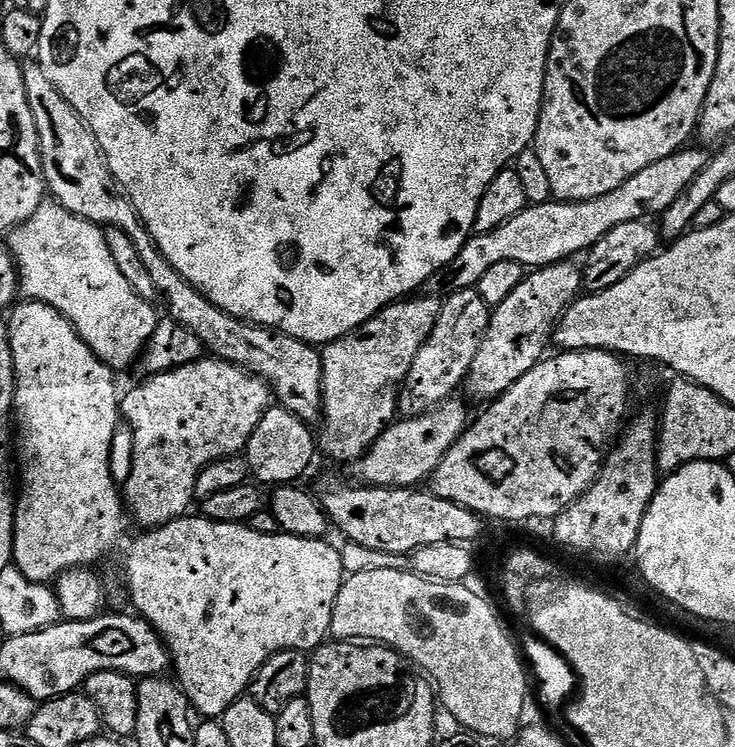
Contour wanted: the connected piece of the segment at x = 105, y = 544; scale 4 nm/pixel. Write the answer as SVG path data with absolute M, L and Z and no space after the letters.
M20 302L11 309L10 319L8 320L8 337L10 338L10 346L12 347L12 357L14 358L14 370L16 371L16 403L14 405L14 428L18 433L18 499L16 502L16 533L12 539L12 558L14 561L15 568L30 580L30 582L40 583L45 585L51 585L55 581L56 577L61 576L63 572L69 572L72 568L82 568L85 566L96 566L99 560L107 558L111 552L116 552L120 548L120 544L124 547L124 576L128 579L128 592L132 595L132 604L137 613L143 616L157 632L160 633L161 637L166 641L168 651L170 653L171 663L174 665L174 672L176 668L175 679L178 681L181 688L184 689L185 696L188 697L188 703L197 713L201 712L201 717L204 718L220 718L227 708L230 707L236 700L241 699L251 689L252 682L255 680L257 674L260 672L260 667L269 660L274 654L279 652L285 652L291 648L295 648L298 652L311 653L313 650L320 647L321 644L325 643L326 630L331 629L332 626L332 607L334 602L338 598L338 590L345 582L346 573L342 566L342 558L340 557L340 548L337 545L328 544L327 539L323 540L311 540L310 538L298 538L297 536L289 536L287 534L277 534L275 536L263 536L255 532L251 526L245 526L244 524L216 524L213 520L204 519L203 515L196 514L185 514L180 517L179 520L171 520L168 524L163 524L160 528L153 528L151 530L141 531L141 536L136 536L131 540L130 537L124 536L128 532L128 524L130 525L129 517L126 515L126 505L121 489L118 487L118 480L112 477L112 439L116 436L116 420L121 419L120 414L120 400L118 399L118 392L116 396L116 380L114 377L113 369L107 368L104 363L98 359L95 354L90 350L90 346L86 346L86 342L82 342L82 338L74 330L74 326L69 322L64 315L58 310L54 310L49 304L37 304L35 302Z

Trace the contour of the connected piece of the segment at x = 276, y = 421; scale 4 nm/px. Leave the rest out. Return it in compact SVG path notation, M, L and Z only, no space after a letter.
M279 406L269 407L268 411L264 413L262 422L258 422L246 449L249 473L261 485L295 485L299 481L296 479L311 466L312 455L318 452L318 444L312 431L313 429L309 425L299 420L290 410Z

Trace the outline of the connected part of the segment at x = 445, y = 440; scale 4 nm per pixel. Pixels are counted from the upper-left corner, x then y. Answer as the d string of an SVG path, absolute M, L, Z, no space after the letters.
M460 398L445 400L439 408L434 408L423 416L397 419L376 439L372 449L361 460L355 461L354 469L356 468L357 474L361 476L359 479L373 488L415 488L423 485L423 480L425 483L431 477L442 458L460 441L469 423L468 408Z

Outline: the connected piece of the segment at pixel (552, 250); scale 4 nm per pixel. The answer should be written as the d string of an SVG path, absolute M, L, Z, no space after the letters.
M685 146L662 158L662 162L638 170L634 178L626 178L618 190L610 190L610 194L602 194L602 198L571 202L553 198L547 204L529 204L514 214L510 222L502 222L502 226L489 232L476 232L468 237L449 264L424 283L423 295L447 298L467 288L476 288L497 262L518 262L526 270L535 270L572 260L579 252L580 255L589 252L610 230L626 226L626 222L659 217L708 164L709 153L703 147L692 147Z

